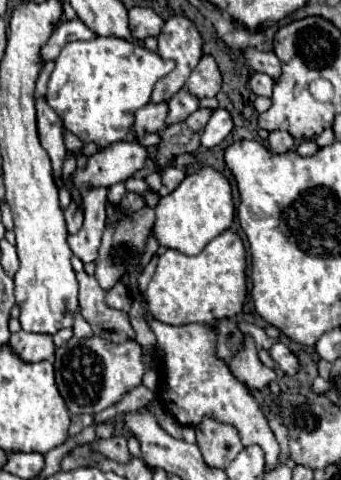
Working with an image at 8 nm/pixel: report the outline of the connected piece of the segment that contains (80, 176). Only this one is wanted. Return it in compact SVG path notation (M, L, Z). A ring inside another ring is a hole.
M111 143L103 151L89 157L85 169L77 169L73 183L79 191L87 187L111 187L137 173L147 159L149 151L141 143Z

